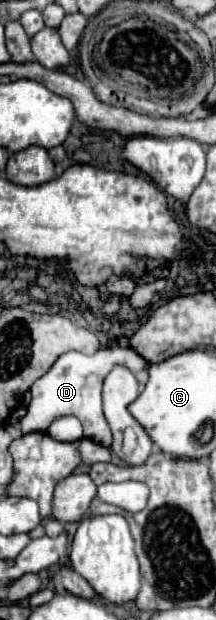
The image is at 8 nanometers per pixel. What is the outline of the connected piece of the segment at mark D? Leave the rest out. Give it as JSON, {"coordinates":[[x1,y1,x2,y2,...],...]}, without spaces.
{"coordinates":[[99,349,93,355,85,355,79,351,69,351,63,353,53,367,33,383,31,387,31,403,27,407,25,417,19,419,19,427,23,433,31,431,45,431,51,421,65,417,65,415,75,415,83,423,85,437,93,439,95,443,101,445,111,445,111,429,107,425,107,419,103,415,101,407,101,385,105,375,113,369,113,365,127,365,127,367,137,367,137,373,145,369,145,359,141,359,133,349]]}

